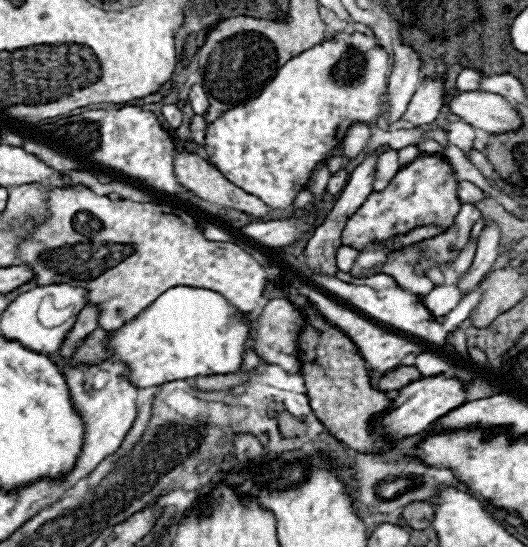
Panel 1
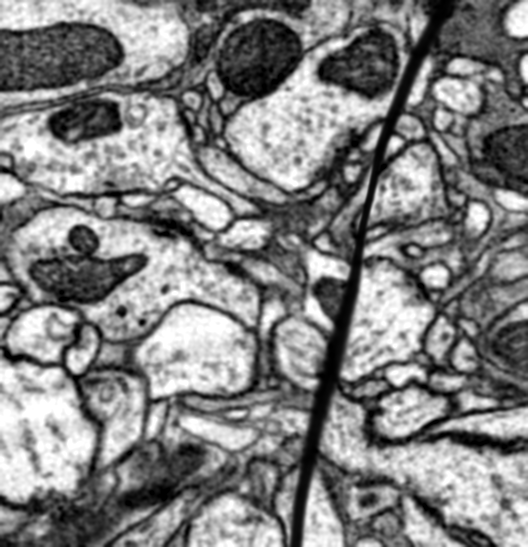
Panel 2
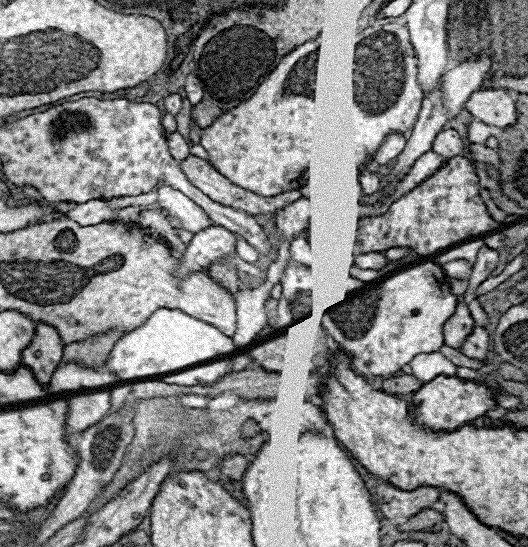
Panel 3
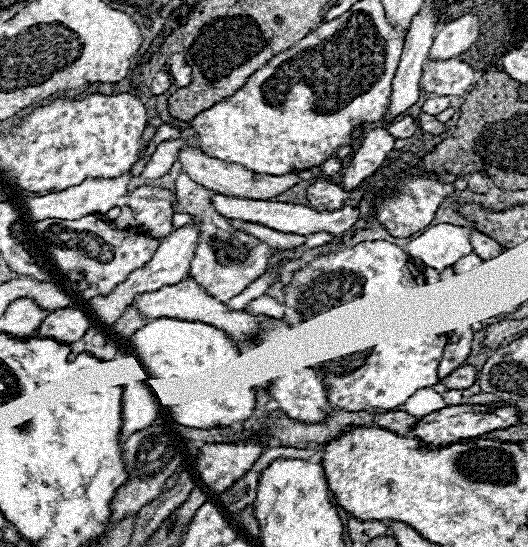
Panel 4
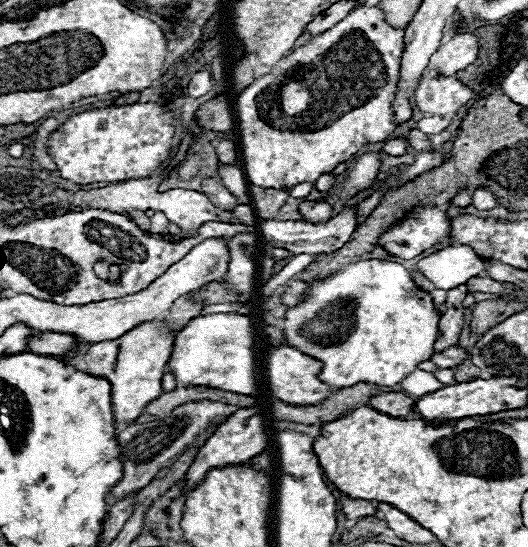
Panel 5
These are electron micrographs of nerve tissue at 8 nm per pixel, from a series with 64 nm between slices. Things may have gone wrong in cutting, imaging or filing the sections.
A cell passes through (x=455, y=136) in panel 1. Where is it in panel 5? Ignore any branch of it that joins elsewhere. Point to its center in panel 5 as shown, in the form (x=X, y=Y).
(x=434, y=125)

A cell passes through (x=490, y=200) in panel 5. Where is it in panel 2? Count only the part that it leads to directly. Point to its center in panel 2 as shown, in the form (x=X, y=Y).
(x=478, y=215)

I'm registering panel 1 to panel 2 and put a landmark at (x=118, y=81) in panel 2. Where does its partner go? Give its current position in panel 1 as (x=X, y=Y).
(x=100, y=100)

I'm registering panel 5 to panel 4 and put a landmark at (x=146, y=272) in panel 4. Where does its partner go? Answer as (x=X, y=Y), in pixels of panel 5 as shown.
(x=184, y=269)

